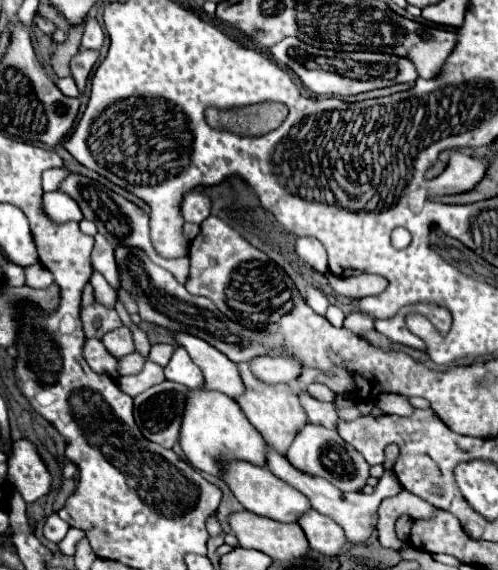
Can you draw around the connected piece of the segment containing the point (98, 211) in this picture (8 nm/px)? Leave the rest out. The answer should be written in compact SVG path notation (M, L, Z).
M70 174L70 176L62 182L60 190L66 192L68 196L72 196L72 198L78 202L78 206L80 206L84 218L86 218L86 220L92 220L92 222L98 226L98 232L100 232L102 236L106 236L110 244L114 244L114 246L140 248L140 250L144 250L144 252L152 258L154 264L158 264L158 266L170 270L170 272L176 276L176 280L180 280L182 284L188 280L188 274L190 274L190 258L186 258L186 256L184 256L184 258L176 258L176 260L162 258L162 256L152 248L152 242L150 242L148 214L146 214L144 210L140 210L136 204L132 204L130 200L122 198L120 194L108 190L108 188L102 186L100 182L90 180L90 178L86 178L86 176L80 176L80 174Z

